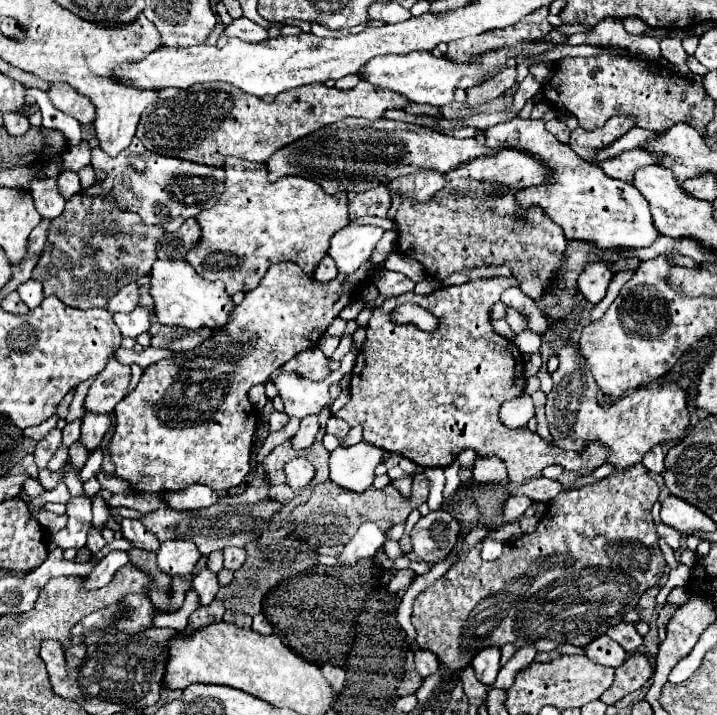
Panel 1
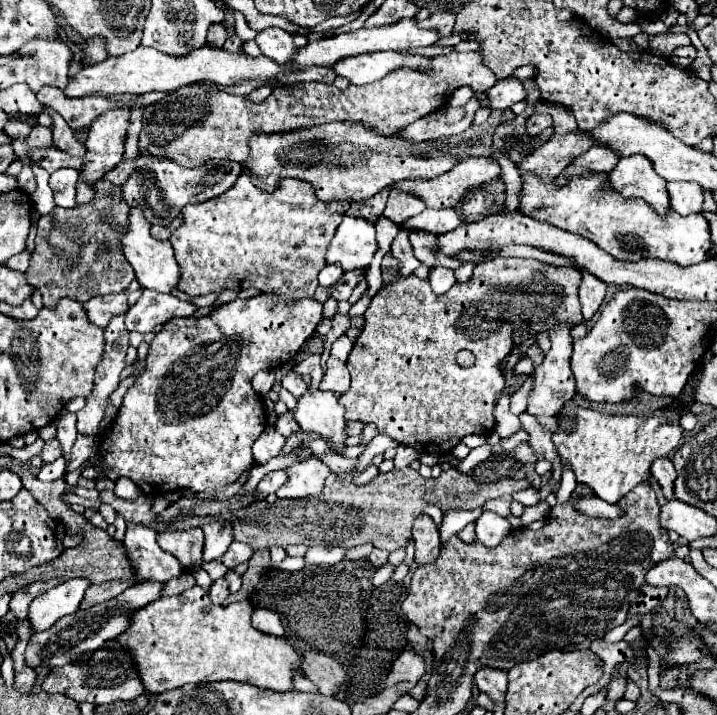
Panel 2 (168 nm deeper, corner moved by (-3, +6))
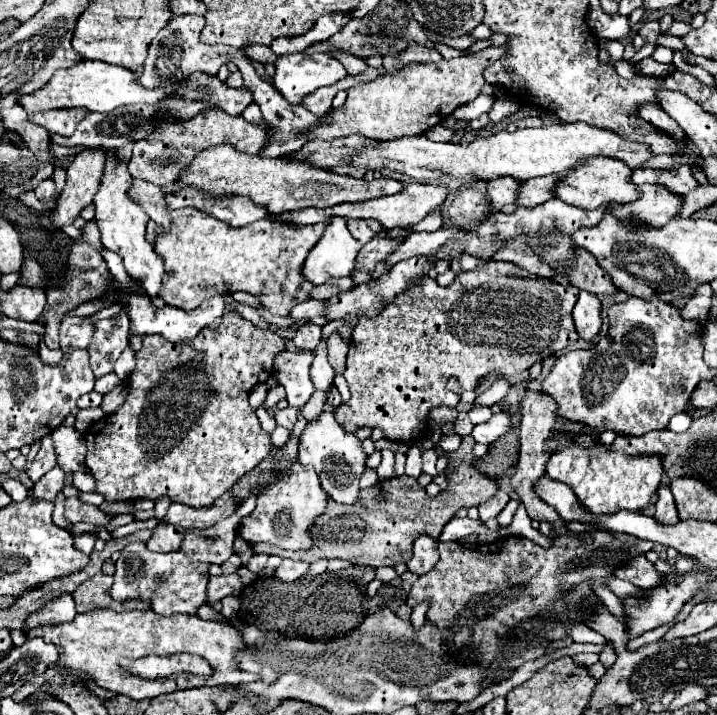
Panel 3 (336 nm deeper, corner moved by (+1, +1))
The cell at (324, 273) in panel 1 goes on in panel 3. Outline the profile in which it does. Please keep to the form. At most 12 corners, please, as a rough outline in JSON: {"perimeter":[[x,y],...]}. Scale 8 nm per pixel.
{"perimeter":[[336,281],[324,283],[310,291],[310,299],[322,299],[338,295]]}

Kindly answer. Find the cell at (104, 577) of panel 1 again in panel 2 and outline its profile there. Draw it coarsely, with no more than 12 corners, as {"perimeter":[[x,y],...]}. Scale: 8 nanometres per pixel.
{"perimeter":[[72,578],[34,598],[32,632],[76,612],[88,578]]}

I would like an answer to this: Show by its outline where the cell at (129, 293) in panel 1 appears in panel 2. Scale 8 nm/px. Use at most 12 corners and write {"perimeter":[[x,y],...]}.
{"perimeter":[[126,292],[92,298],[84,304],[94,324],[126,314]]}

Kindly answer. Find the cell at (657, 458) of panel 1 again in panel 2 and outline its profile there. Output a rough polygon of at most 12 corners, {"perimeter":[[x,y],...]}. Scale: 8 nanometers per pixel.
{"perimeter":[[670,458],[652,464],[652,476],[660,482],[664,496],[674,498],[676,470]]}

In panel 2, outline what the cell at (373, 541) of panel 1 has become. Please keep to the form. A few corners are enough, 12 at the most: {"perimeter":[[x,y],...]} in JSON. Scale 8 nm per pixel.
{"perimeter":[[310,546],[306,562],[338,564],[348,554],[340,546]]}

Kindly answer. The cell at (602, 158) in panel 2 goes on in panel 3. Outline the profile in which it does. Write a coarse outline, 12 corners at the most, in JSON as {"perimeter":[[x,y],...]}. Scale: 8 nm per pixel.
{"perimeter":[[562,175],[520,181],[516,207],[534,207],[550,195],[550,183]]}

